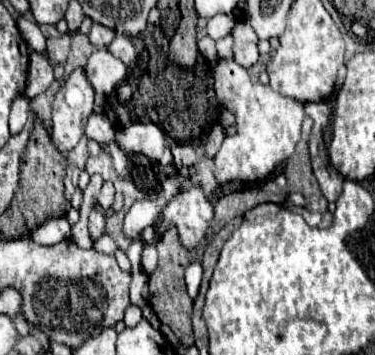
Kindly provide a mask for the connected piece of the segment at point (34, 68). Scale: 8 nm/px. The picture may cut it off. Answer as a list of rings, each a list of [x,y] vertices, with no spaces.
[[[31,52],[29,58],[29,74],[27,74],[27,86],[25,86],[25,96],[27,98],[35,98],[39,94],[43,94],[51,82],[53,82],[53,66],[49,62],[49,58],[41,52]]]

